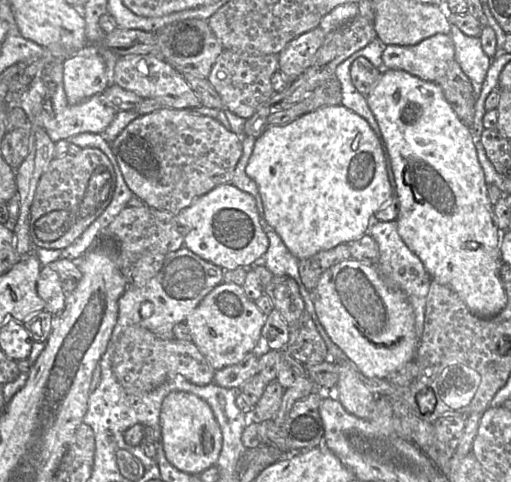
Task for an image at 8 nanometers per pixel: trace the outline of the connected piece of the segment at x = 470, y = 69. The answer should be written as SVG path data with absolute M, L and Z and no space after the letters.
M450 24L450 32L455 47L455 60L469 78L476 101L492 59L483 51L478 36L467 36L454 24Z

